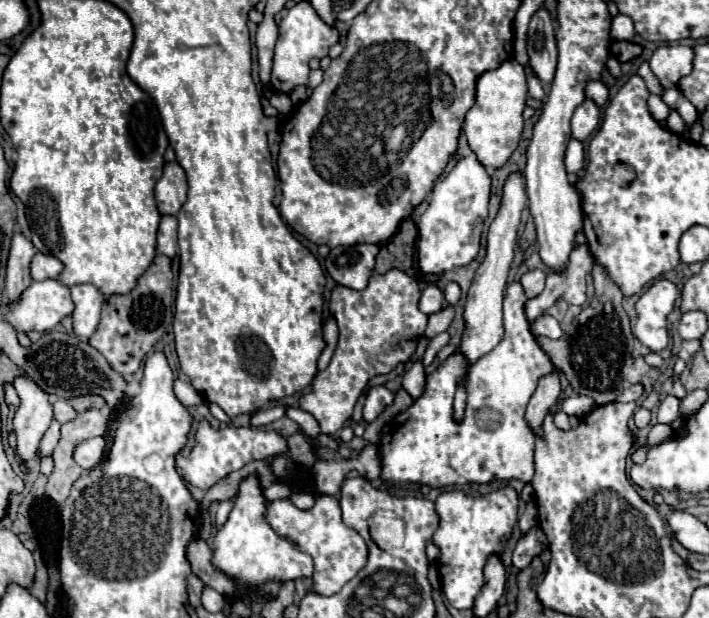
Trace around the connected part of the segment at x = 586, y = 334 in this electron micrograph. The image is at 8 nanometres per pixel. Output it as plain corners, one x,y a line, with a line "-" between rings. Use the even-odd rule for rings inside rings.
596,261
592,275
596,285
596,297
592,299
590,307
582,309
582,313
572,321
572,325
564,335
560,323
550,315
542,315
534,319
532,331
534,335
546,335
546,337
538,337
538,343
548,353
554,367
566,375
572,389
578,395
594,399
594,403
598,405
606,405
614,401
622,391
622,365
626,359
626,347
630,345
628,343
630,319
622,309
622,297
624,297
622,289
610,279
606,269

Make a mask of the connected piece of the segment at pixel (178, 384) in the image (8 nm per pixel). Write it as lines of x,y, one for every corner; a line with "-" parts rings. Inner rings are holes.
176,379
174,381
174,393
176,393
176,397
178,397
178,401
182,403
182,405
186,405
186,407
190,407
190,405
204,405
206,401
202,399
202,395
192,387
192,383
188,383
188,381
180,381
180,379

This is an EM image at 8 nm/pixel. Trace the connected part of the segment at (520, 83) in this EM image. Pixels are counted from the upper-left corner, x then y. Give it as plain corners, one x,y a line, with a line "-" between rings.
516,59
504,61
498,69
486,71
476,81
476,101
466,113
464,133
468,137
470,149
476,153
484,167
502,167
510,155
516,151
522,135
522,111
528,97
528,77
524,65

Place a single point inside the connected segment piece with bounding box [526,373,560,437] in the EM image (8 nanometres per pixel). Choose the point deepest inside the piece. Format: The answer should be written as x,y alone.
549,389

